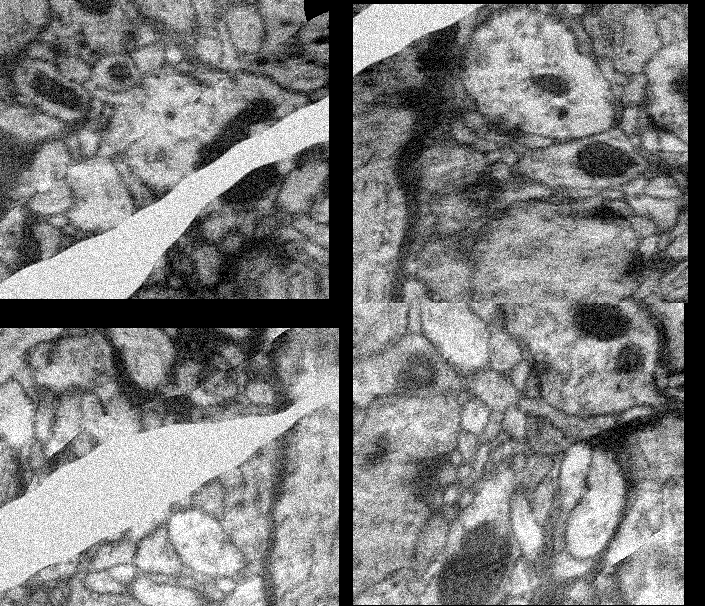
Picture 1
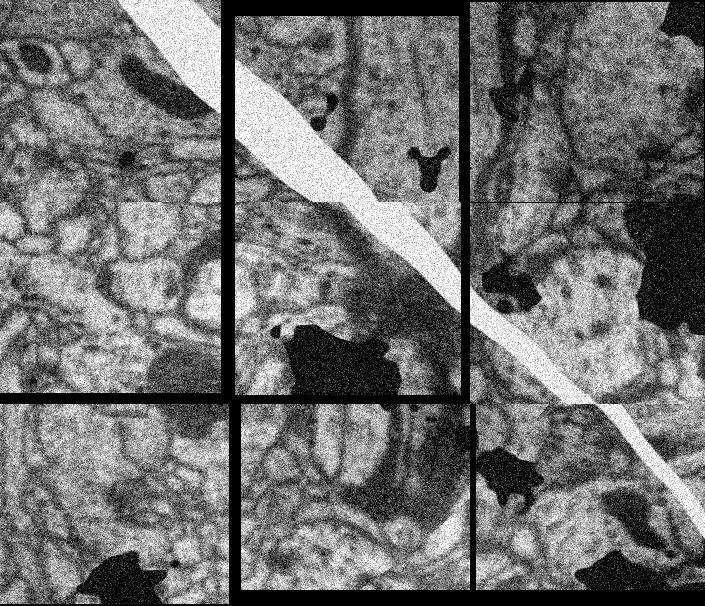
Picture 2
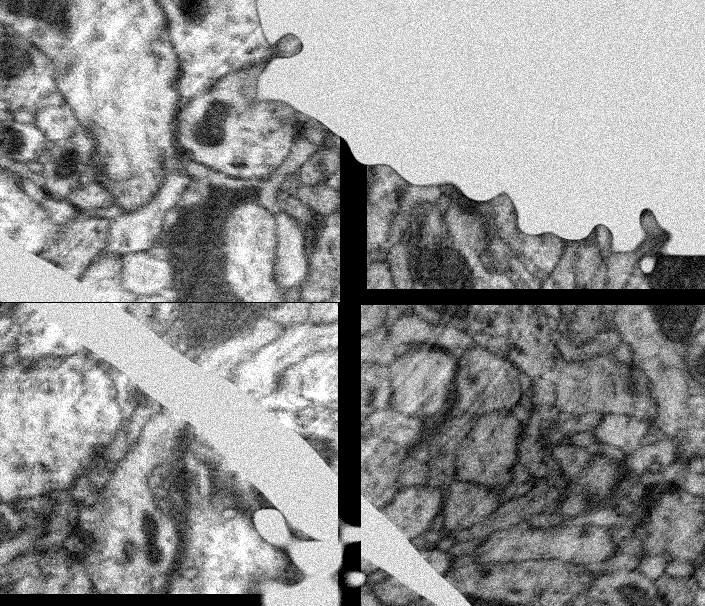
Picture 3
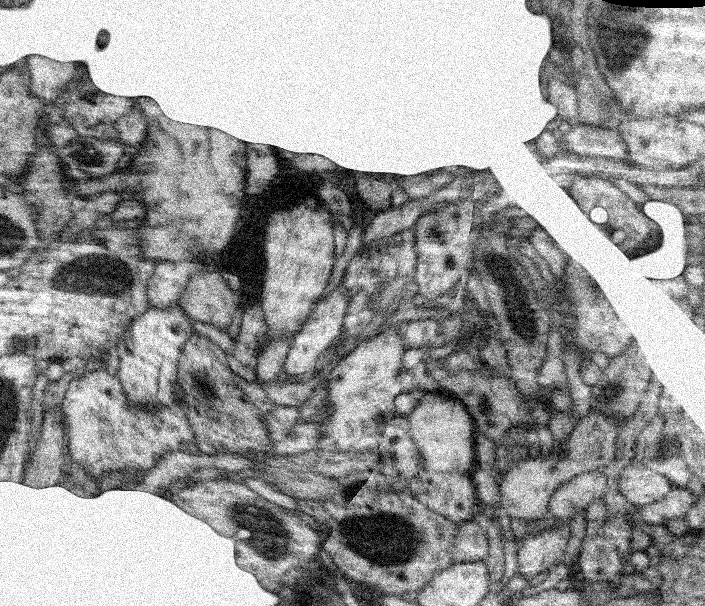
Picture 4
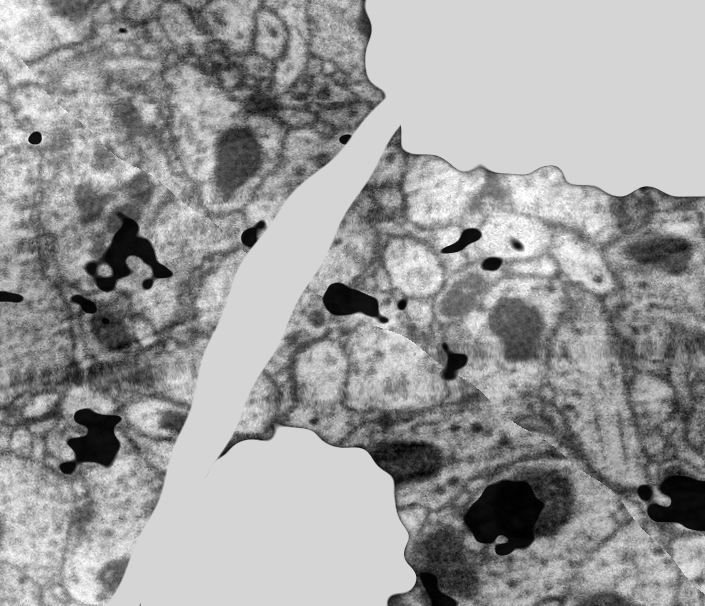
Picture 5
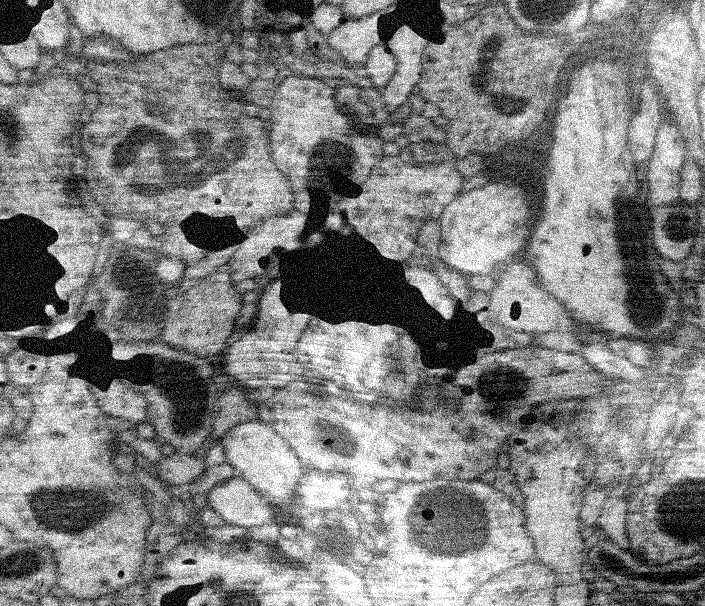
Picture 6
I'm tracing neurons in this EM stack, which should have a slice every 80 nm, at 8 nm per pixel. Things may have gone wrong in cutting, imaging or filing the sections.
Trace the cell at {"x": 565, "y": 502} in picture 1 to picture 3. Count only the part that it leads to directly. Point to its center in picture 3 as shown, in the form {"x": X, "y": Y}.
{"x": 290, "y": 266}

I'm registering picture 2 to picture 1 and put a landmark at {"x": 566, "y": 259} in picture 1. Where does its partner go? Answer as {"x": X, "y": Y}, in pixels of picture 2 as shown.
{"x": 636, "y": 94}

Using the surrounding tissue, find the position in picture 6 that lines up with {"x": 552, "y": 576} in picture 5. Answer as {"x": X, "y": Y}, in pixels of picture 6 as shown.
{"x": 445, "y": 595}

